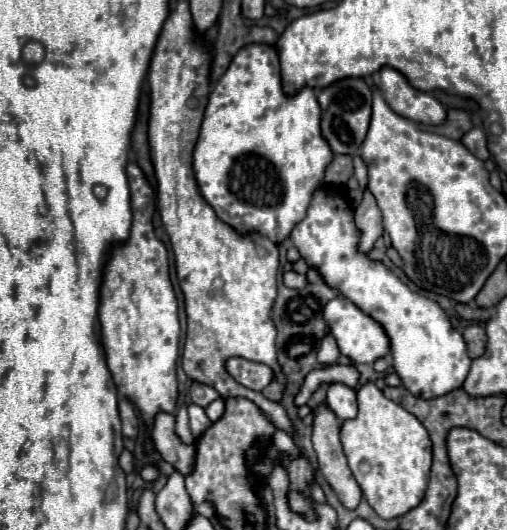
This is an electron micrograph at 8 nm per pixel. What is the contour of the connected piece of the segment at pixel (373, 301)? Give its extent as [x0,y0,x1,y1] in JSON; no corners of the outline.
[291,190,471,398]

